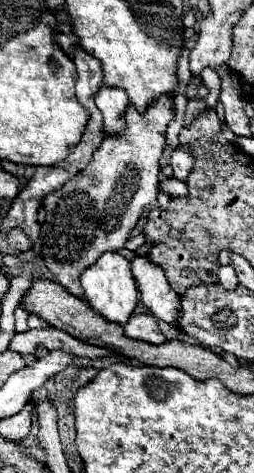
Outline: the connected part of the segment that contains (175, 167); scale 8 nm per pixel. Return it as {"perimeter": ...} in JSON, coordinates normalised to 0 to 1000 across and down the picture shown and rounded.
{"perimeter":[[[701,311],[693,319],[677,319],[677,332],[669,332],[669,353],[685,362],[685,374],[724,383],[756,357],[756,332],[740,319],[724,319],[724,311]]]}

